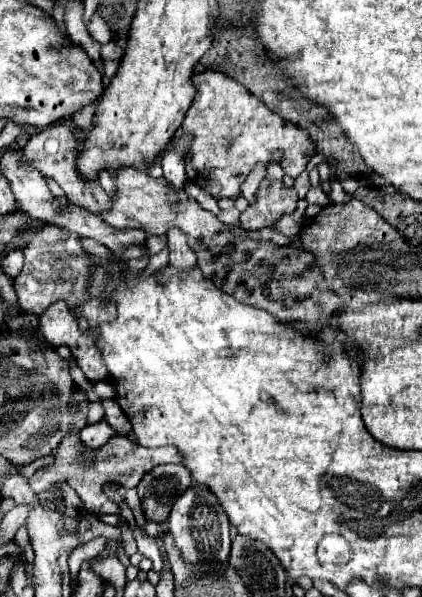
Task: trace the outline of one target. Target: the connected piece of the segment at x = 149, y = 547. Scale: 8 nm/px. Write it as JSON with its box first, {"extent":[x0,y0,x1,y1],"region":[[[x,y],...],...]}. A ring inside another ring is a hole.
{"extent":[134,528,164,574],"region":[[[136,528],[136,530],[134,530],[134,540],[136,540],[136,544],[138,544],[138,552],[140,552],[142,556],[148,556],[148,558],[152,560],[152,564],[154,564],[152,570],[158,572],[158,574],[162,574],[164,562],[162,562],[162,556],[160,556],[160,550],[158,550],[154,538],[148,536],[148,534],[144,534],[144,532],[140,532],[140,530]]]}

